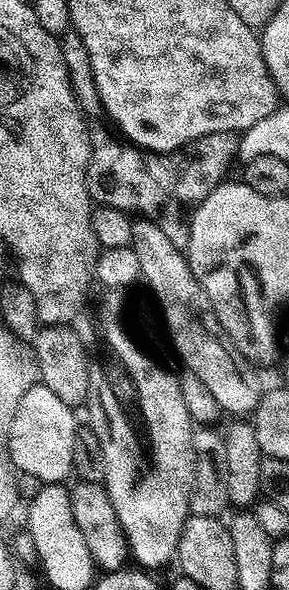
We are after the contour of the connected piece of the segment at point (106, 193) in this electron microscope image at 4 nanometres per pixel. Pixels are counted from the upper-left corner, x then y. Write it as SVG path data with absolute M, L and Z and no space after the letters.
M74 32L62 35L61 45L75 99L79 101L79 107L87 119L91 141L87 191L92 203L112 206L148 222L155 222L157 228L161 228L161 232L165 232L165 236L169 236L175 246L186 248L195 209L202 204L205 196L209 196L209 192L216 190L228 177L227 169L231 161L236 161L239 153L239 138L234 133L213 132L182 146L180 150L170 150L167 154L153 154L120 140L98 122L98 118L104 117L103 105L93 80L87 49L83 47L79 35Z

